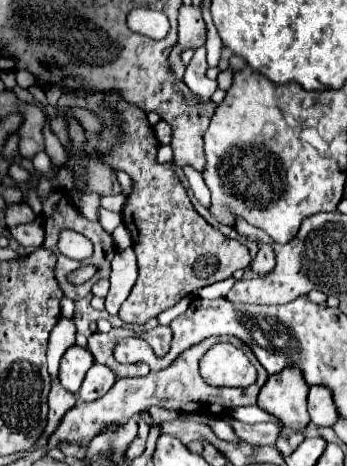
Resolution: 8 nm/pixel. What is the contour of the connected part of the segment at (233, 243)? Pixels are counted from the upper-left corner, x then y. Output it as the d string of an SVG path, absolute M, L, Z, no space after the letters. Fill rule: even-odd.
M104 92L104 106L118 114L122 134L112 144L110 152L100 154L100 160L110 168L126 172L134 182L134 190L124 204L122 220L134 240L132 248L138 260L138 280L120 306L118 316L126 324L142 326L150 318L172 308L186 294L226 280L236 270L244 270L252 258L242 242L226 238L194 210L172 164L160 164L156 160L160 144L146 120L146 112L126 102L118 92Z

